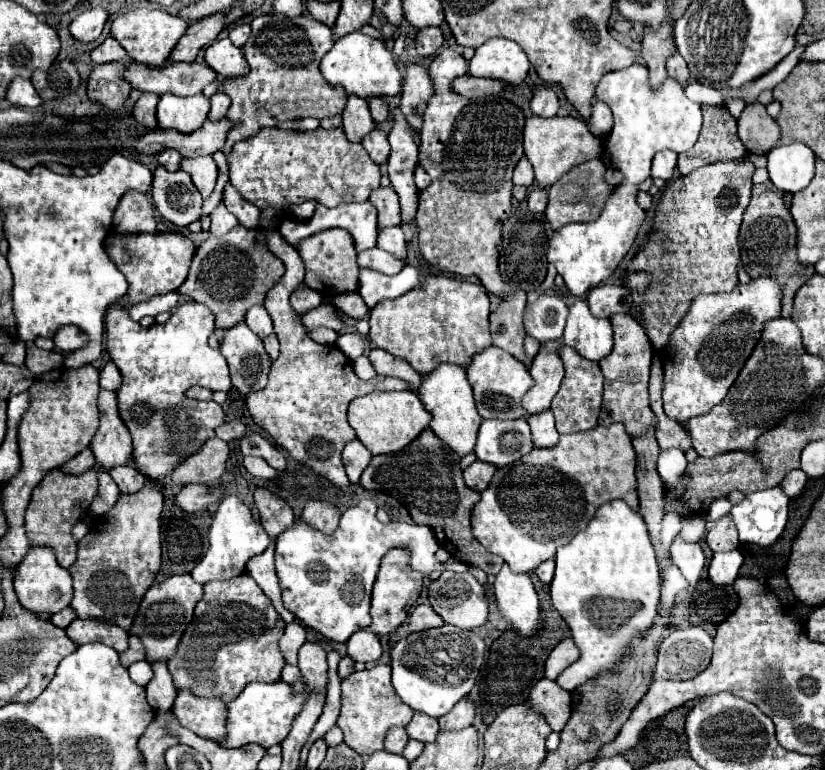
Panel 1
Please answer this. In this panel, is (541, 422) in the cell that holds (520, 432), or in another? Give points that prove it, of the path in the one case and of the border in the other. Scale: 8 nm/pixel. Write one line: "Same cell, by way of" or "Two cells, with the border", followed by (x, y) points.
Two cells, with the border (525, 418), (528, 422), (528, 425), (530, 426), (531, 436), (535, 448)

